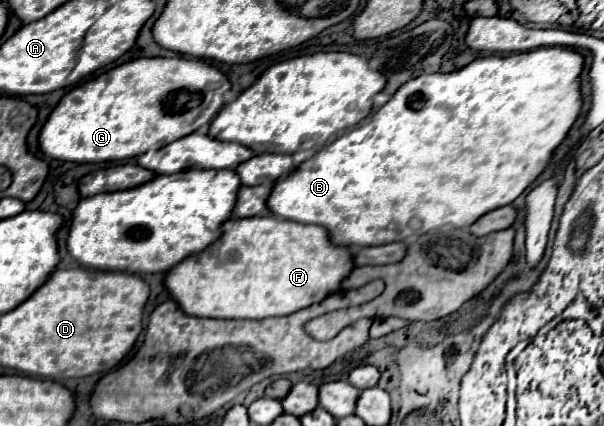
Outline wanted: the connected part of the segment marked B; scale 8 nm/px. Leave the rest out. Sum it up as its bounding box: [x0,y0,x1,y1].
[269,48,583,246]

